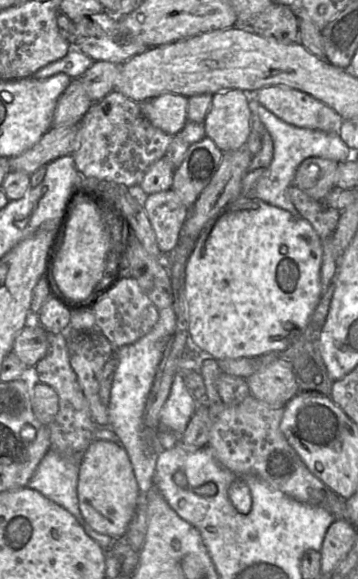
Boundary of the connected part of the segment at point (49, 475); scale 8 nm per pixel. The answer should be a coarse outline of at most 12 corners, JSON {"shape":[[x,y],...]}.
{"shape":[[49,450],[27,487],[68,510],[103,549],[78,501],[78,463]]}

